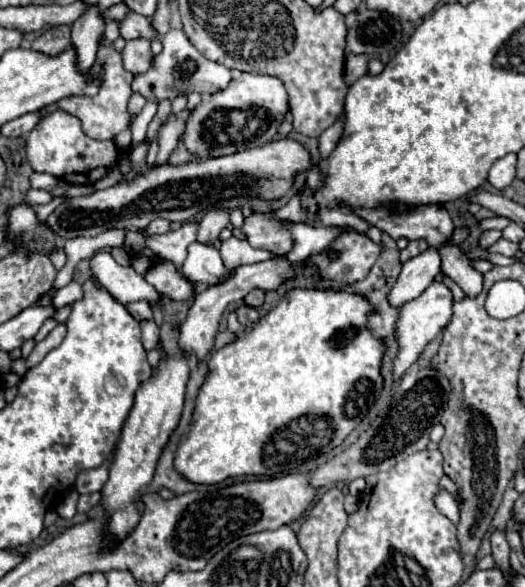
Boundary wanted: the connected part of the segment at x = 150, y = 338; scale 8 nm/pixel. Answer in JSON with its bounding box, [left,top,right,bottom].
[141,320,159,350]

